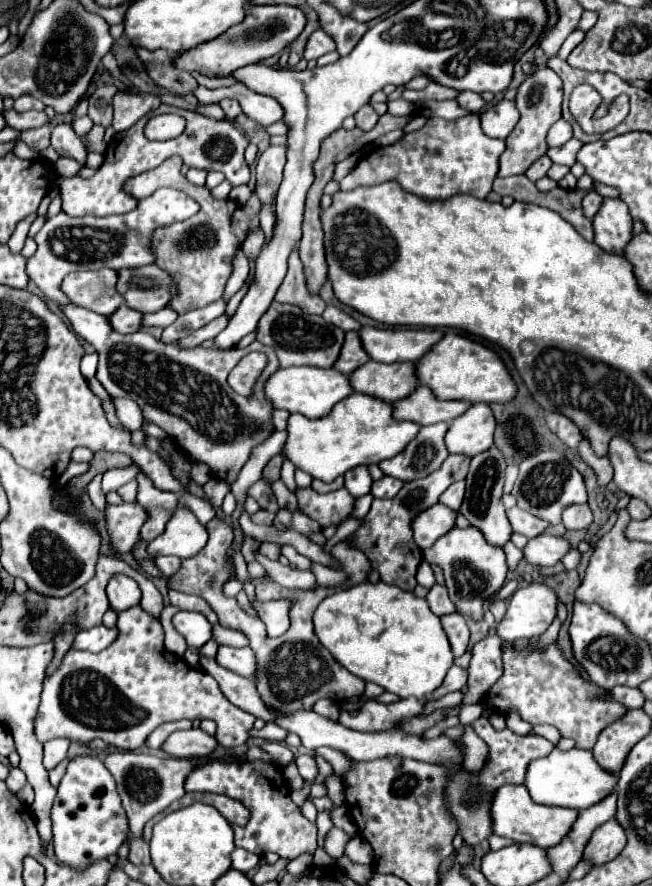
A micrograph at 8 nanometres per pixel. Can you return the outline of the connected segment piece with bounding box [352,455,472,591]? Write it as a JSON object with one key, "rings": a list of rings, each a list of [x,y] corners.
{"rings":[[[450,455],[436,473],[432,473],[424,479],[408,481],[396,497],[392,497],[392,499],[374,499],[372,501],[372,507],[370,507],[368,515],[364,517],[364,525],[354,533],[352,543],[368,555],[368,559],[372,563],[372,569],[380,573],[384,583],[396,585],[404,591],[414,591],[414,587],[416,587],[416,569],[422,561],[422,551],[412,541],[410,523],[420,511],[424,511],[424,509],[432,507],[434,503],[438,503],[438,497],[446,491],[448,485],[452,485],[454,481],[460,481],[460,479],[466,477],[470,459],[472,457],[468,457],[468,455]]]}

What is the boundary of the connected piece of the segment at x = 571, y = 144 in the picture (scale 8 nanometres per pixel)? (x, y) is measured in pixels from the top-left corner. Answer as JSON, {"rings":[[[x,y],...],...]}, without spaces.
{"rings":[[[570,139],[566,145],[558,147],[558,149],[548,149],[548,157],[552,159],[552,163],[558,163],[558,165],[566,165],[566,167],[572,167],[576,163],[576,153],[580,151],[584,143],[578,141],[578,139]]]}

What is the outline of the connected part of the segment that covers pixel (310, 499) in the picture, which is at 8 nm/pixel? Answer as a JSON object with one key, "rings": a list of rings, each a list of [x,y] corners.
{"rings":[[[308,487],[308,489],[298,489],[296,497],[302,511],[314,521],[318,521],[320,527],[324,529],[330,525],[340,525],[342,521],[352,517],[354,499],[346,489],[320,495]]]}

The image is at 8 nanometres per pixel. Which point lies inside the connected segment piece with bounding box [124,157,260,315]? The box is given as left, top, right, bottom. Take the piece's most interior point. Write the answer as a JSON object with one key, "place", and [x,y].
{"place":[198,252]}

